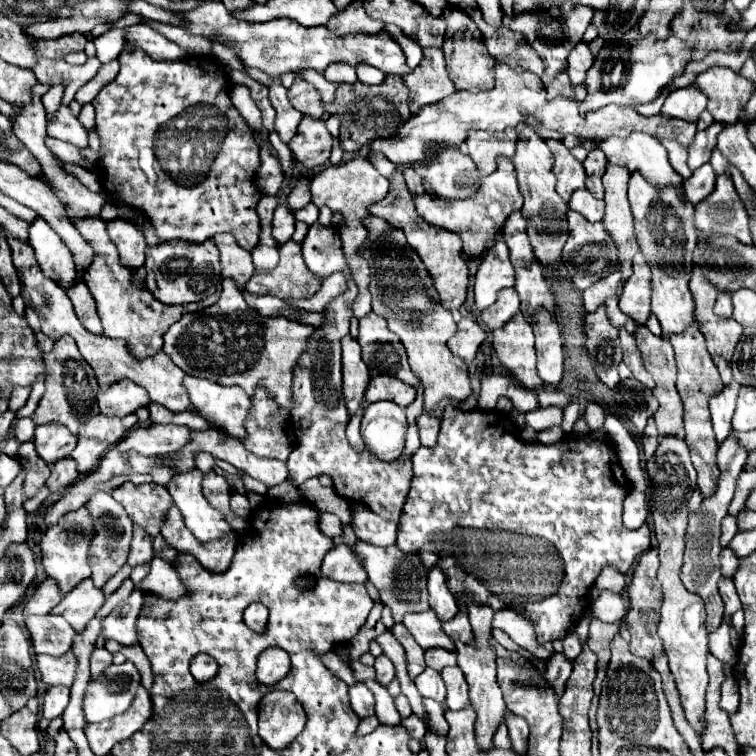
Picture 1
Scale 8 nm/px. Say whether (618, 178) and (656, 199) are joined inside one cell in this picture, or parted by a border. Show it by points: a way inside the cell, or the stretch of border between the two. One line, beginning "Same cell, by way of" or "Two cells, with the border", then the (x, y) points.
Two cells, with the border (631, 173), (627, 197), (634, 215), (634, 236), (636, 236), (636, 240), (638, 241), (640, 251)

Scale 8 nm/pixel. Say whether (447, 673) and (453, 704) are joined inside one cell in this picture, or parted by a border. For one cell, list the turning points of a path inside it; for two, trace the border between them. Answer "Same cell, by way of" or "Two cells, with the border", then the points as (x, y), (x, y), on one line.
Same cell, by way of (455, 689)

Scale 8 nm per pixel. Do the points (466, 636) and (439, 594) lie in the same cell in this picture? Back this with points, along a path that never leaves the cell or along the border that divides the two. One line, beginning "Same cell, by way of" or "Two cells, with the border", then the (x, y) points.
Two cells, with the border (441, 622), (452, 621), (452, 618), (455, 618), (456, 614), (459, 611)

